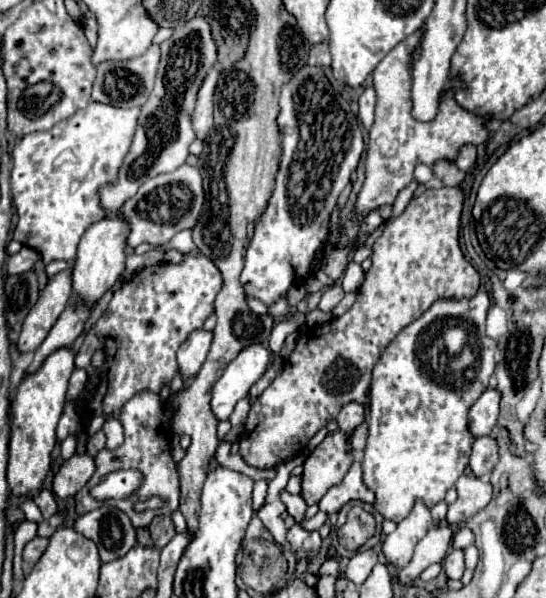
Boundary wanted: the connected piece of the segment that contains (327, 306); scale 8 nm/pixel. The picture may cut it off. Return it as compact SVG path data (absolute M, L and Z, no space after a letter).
M333 286L333 288L329 288L329 290L323 294L323 298L321 298L321 302L319 302L319 308L321 308L323 312L331 312L331 310L341 302L343 296L345 296L343 288L341 288L341 286Z

